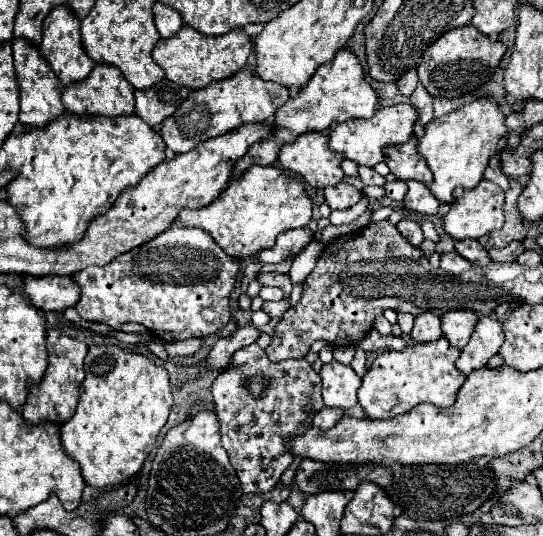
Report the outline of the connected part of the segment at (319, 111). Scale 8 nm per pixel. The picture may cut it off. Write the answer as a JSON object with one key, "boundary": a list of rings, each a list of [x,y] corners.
{"boundary":[[[347,48],[339,50],[331,62],[321,64],[321,68],[317,68],[317,72],[311,76],[307,86],[301,88],[299,94],[301,96],[285,102],[285,108],[279,108],[279,112],[275,114],[275,138],[253,144],[247,154],[237,160],[233,176],[239,176],[253,164],[273,164],[277,160],[279,148],[283,144],[295,142],[305,132],[325,132],[333,122],[343,122],[349,118],[371,118],[379,106],[377,90],[365,80],[359,58]]]}

